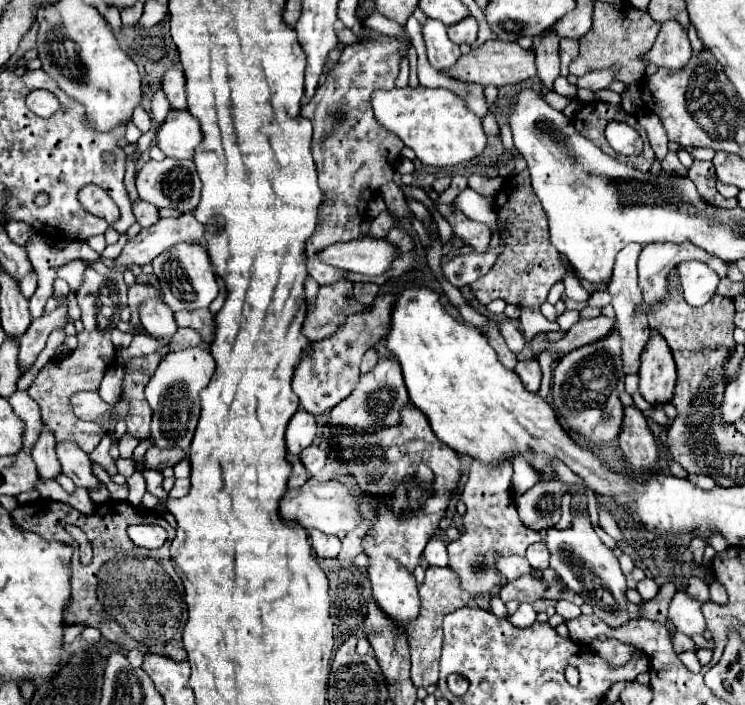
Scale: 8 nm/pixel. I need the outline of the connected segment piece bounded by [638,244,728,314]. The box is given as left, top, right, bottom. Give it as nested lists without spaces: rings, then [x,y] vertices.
[[[650,244],[644,246],[638,258],[638,280],[644,290],[644,310],[650,312],[650,302],[666,294],[666,274],[684,260],[706,262],[720,278],[728,276],[728,262],[714,258],[696,246],[674,246],[674,244]]]

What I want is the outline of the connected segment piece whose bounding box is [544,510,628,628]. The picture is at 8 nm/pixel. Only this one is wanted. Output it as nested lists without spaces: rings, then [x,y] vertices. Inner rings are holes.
[[[572,510],[572,528],[548,530],[544,542],[550,550],[550,568],[562,578],[562,582],[570,590],[578,592],[586,604],[592,604],[592,610],[598,618],[602,618],[612,628],[618,628],[628,622],[626,578],[620,570],[618,558],[612,554],[608,546],[602,544],[586,514]]]

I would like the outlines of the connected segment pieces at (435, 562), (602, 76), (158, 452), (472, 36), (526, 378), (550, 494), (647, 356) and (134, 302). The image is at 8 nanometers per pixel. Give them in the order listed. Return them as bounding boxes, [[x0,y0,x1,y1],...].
[[424,538,448,566],[576,70,614,90],[146,446,188,468],[448,16,478,44],[514,360,542,392],[516,482,566,530],[638,334,676,406],[128,284,160,324]]

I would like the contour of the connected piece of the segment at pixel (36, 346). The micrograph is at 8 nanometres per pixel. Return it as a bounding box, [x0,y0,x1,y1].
[18,306,68,376]

